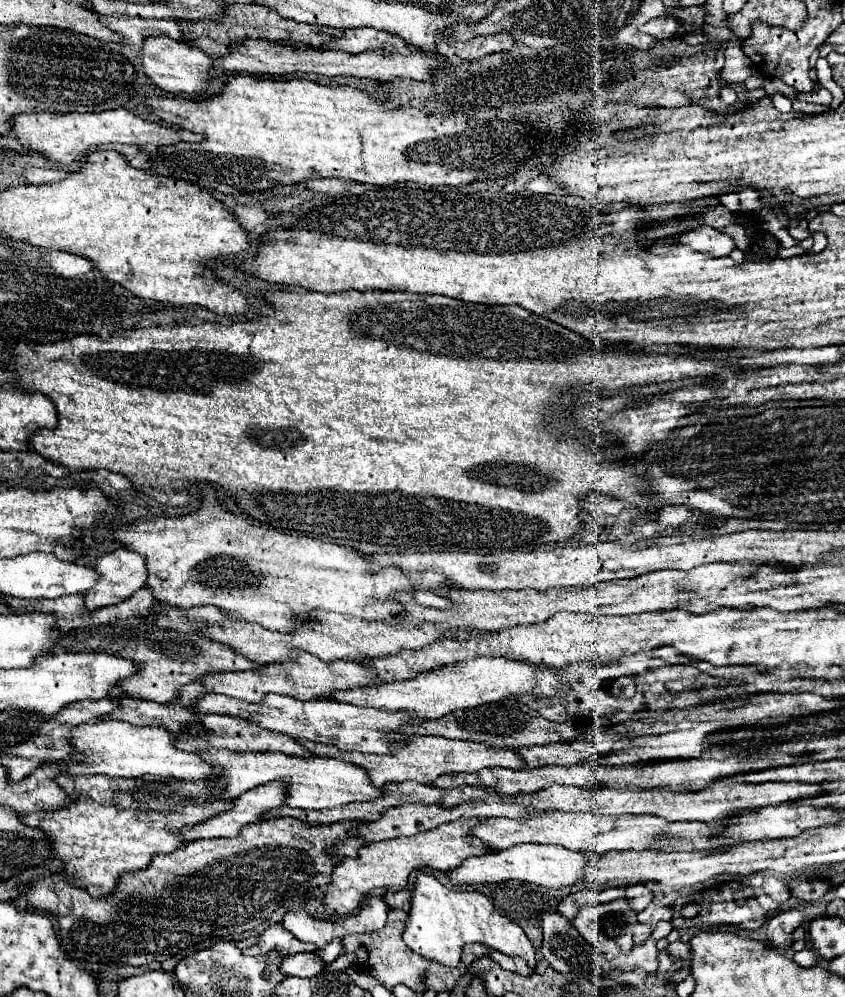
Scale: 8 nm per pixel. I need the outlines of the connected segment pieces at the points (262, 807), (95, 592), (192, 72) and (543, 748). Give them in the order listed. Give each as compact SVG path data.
M274 781L274 783L268 783L268 785L262 785L262 787L254 787L252 791L246 791L244 795L236 797L232 801L232 809L228 809L226 813L220 813L204 823L196 823L196 825L188 825L184 827L178 837L182 841L196 841L196 839L214 839L214 837L236 837L240 827L244 825L250 825L250 823L258 823L258 821L264 821L264 813L274 809L274 807L280 807L286 799L286 789L284 789L284 783L280 781Z
M116 549L100 555L92 565L100 579L92 591L84 593L84 605L88 611L116 605L128 599L134 591L146 587L146 565L144 559L132 551Z
M150 37L144 41L140 49L140 63L148 79L158 89L172 95L178 95L178 93L200 95L208 87L208 69L212 67L212 57L184 41L178 43L170 37Z
M572 741L572 743L518 747L514 751L524 759L524 767L532 769L542 765L578 765L580 761L592 755L592 745L584 741Z

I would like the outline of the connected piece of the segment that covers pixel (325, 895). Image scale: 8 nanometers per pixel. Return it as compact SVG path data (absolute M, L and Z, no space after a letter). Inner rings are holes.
M458 819L452 823L444 823L436 829L416 833L412 837L396 837L380 843L370 843L360 847L358 857L348 857L340 861L334 871L328 885L322 887L322 905L328 913L336 915L348 915L348 911L354 911L356 905L368 895L370 889L382 887L400 891L406 887L408 875L414 869L438 869L438 871L450 871L454 867L460 867L466 857L472 855L484 855L490 849L480 839L472 839L470 831L480 819Z

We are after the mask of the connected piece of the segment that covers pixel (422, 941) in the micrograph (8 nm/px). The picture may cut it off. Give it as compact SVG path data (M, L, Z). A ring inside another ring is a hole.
M418 873L416 877L408 927L404 931L404 943L414 953L426 959L444 963L446 967L458 965L460 951L466 943L482 943L504 955L514 955L514 957L518 955L532 969L536 965L536 953L530 939L514 921L500 915L486 895L478 891L446 889L436 877L426 875L426 873Z

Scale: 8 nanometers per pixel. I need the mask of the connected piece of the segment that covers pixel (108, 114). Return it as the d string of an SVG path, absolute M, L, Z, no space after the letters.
M114 109L114 111L102 111L102 113L22 113L12 117L12 129L8 131L10 137L18 139L18 143L32 153L38 153L50 161L68 165L70 161L76 161L90 153L92 149L108 143L134 143L134 145L172 145L178 141L200 141L200 135L194 135L190 131L176 131L172 127L162 127L156 123L148 123L142 117L134 115L126 109Z

